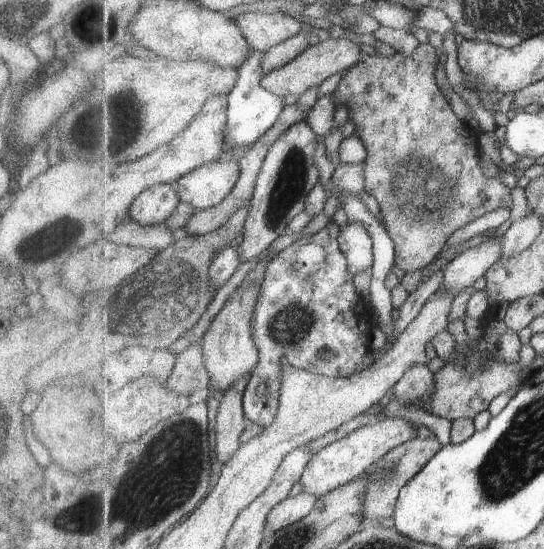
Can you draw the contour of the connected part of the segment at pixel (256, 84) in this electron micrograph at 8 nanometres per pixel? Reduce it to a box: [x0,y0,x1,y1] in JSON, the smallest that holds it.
[225,50,286,149]

